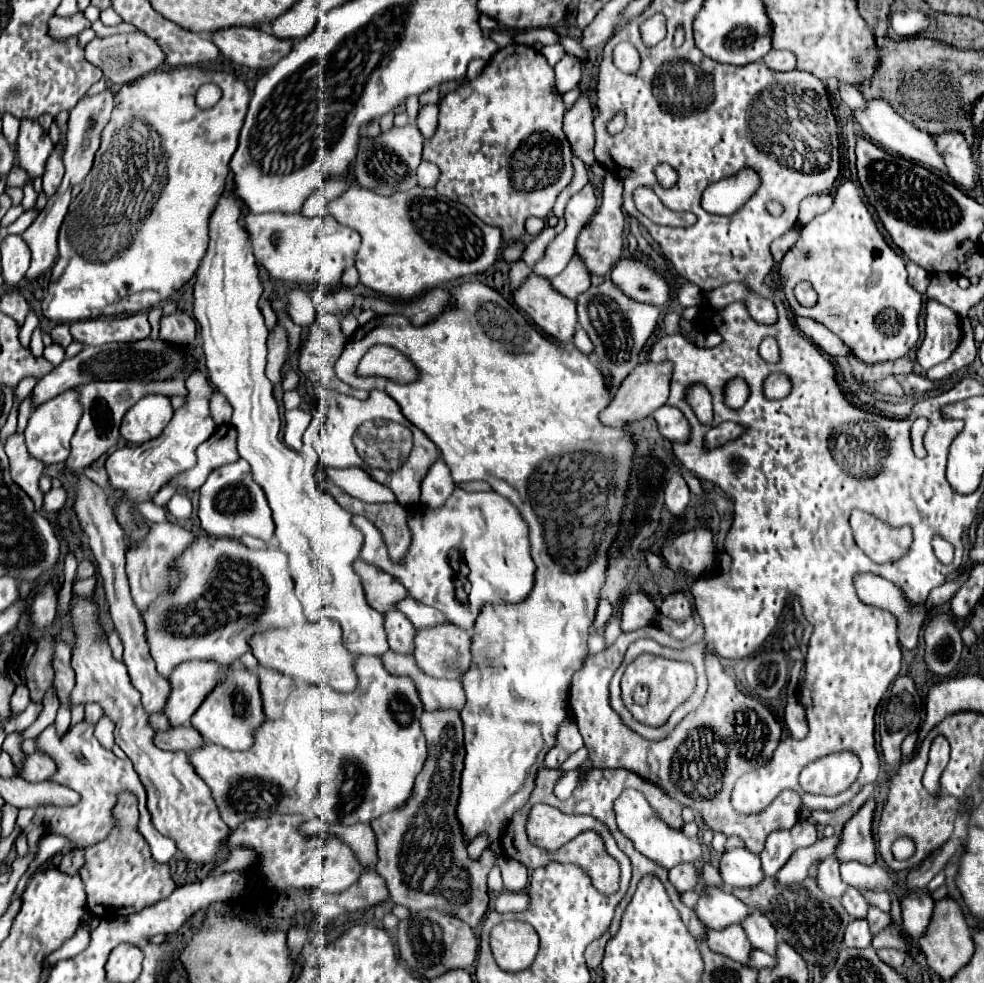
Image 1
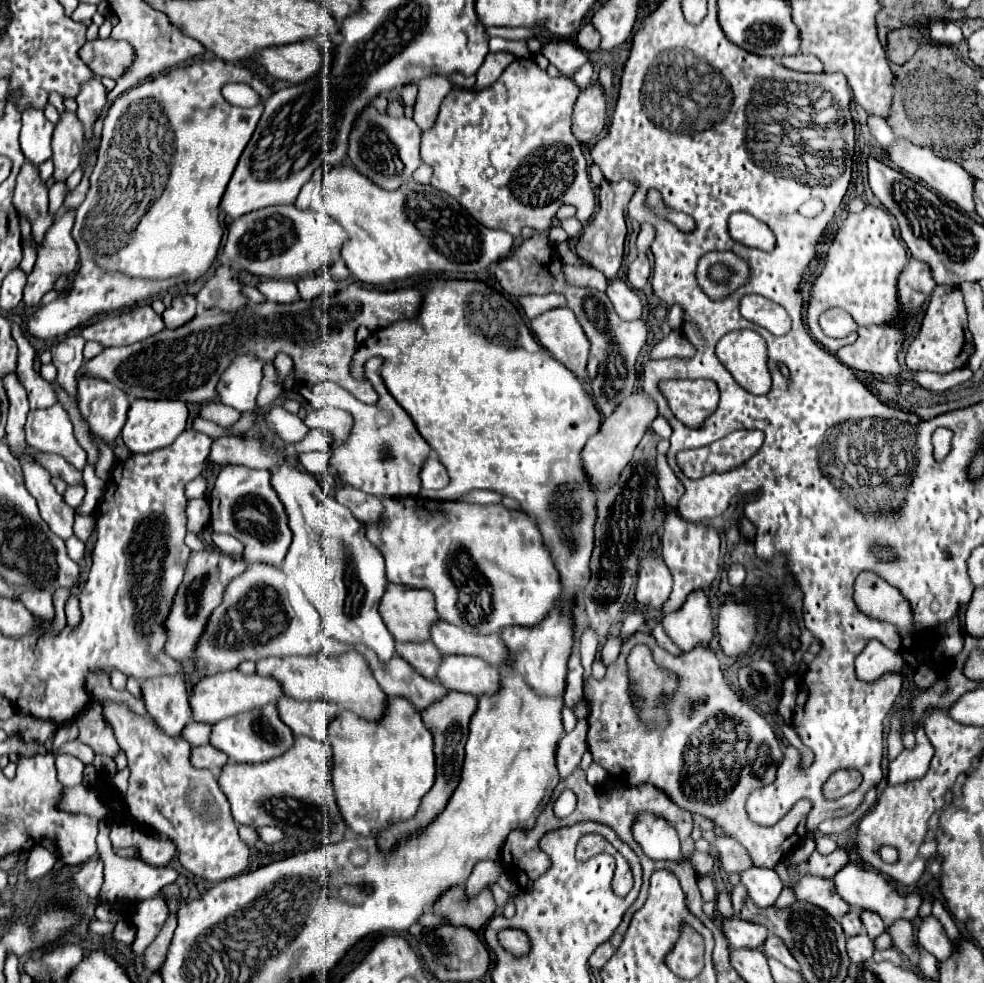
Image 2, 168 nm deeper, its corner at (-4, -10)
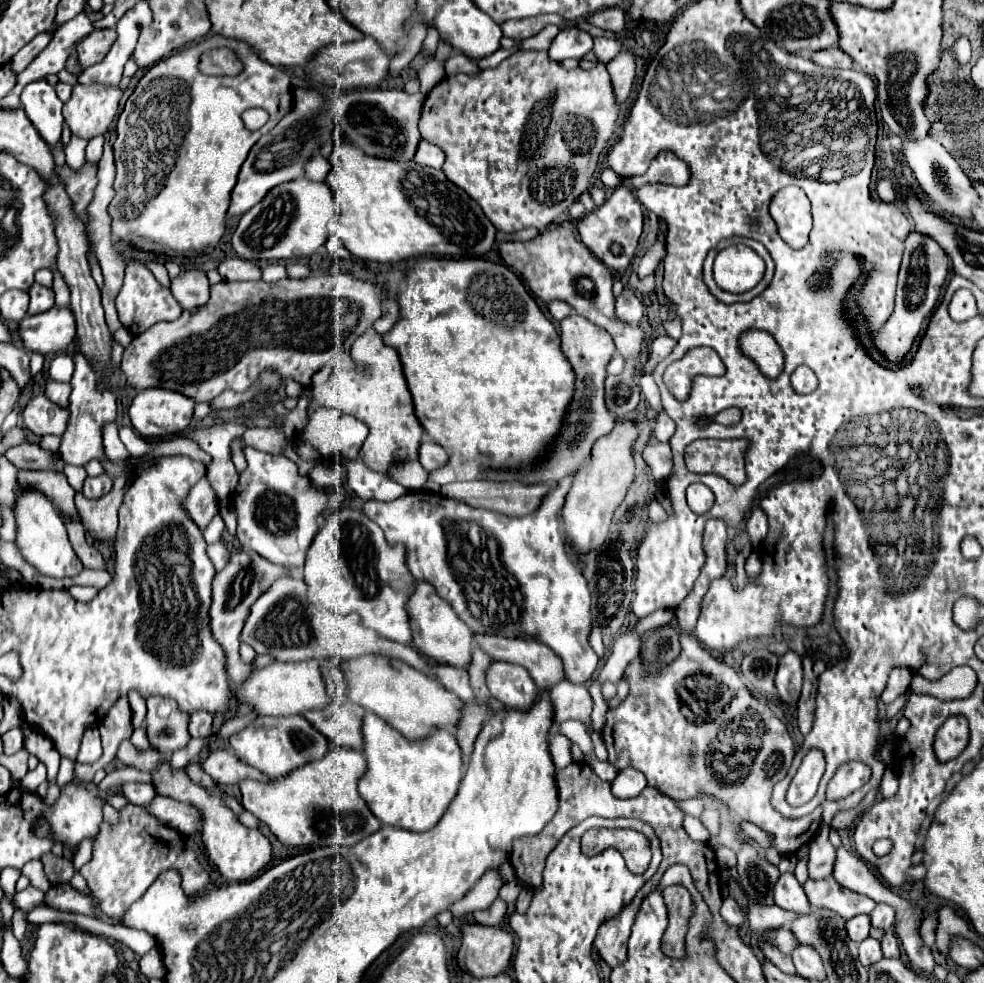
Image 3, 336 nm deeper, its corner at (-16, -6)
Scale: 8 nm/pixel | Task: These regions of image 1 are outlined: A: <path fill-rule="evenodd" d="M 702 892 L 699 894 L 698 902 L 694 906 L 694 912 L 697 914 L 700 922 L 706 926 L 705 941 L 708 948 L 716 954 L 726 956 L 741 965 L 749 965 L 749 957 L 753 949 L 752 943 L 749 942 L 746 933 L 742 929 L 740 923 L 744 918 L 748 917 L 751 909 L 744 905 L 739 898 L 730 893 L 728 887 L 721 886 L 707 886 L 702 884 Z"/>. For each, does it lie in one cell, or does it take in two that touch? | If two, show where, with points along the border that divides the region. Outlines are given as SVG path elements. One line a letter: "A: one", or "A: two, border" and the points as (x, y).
A: two, border (737, 924), (728, 924), (722, 929), (706, 929)

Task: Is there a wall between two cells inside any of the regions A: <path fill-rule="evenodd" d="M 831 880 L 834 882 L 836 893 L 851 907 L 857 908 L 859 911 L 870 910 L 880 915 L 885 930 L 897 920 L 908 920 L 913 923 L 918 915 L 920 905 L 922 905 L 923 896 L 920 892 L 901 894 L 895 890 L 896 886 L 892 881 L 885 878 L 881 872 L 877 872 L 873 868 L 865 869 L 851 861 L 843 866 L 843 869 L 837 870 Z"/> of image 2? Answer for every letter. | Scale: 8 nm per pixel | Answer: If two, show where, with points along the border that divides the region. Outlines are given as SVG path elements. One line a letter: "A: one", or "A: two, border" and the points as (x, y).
A: one

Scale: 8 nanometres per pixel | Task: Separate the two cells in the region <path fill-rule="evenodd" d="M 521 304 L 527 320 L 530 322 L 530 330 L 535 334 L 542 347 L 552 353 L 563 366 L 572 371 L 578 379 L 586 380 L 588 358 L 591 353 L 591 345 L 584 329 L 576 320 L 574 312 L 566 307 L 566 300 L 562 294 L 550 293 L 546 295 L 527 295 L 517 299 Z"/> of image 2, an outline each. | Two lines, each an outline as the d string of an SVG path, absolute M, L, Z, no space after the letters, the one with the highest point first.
M550 293L546 295L527 295L517 299L521 304L527 320L532 320L543 313L543 311L566 307L566 300L562 294Z
M560 307L543 311L541 315L531 320L530 328L542 347L551 352L552 356L563 366L566 366L568 370L572 371L578 379L586 380L591 345L588 337L585 336L584 329L578 320L576 320L576 316L574 316L574 312L570 310L570 307Z

